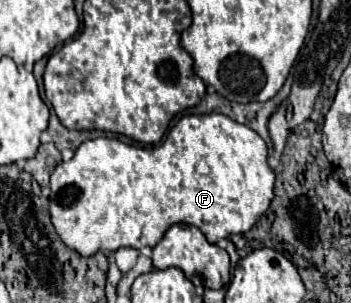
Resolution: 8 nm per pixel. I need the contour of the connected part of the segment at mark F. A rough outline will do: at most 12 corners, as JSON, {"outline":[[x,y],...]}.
{"outline":[[222,113],[156,147],[84,141],[50,177],[84,257],[210,243],[274,199],[268,147]]}

